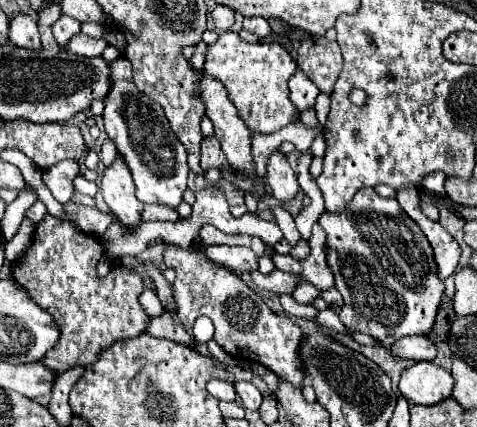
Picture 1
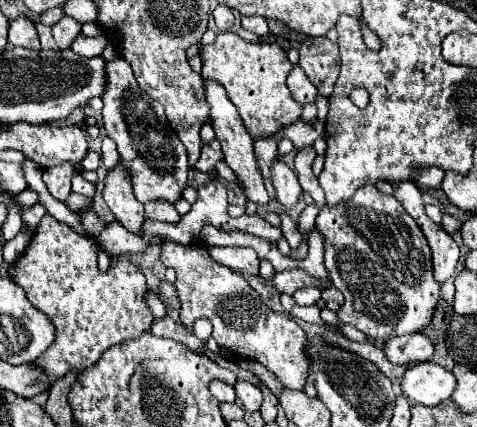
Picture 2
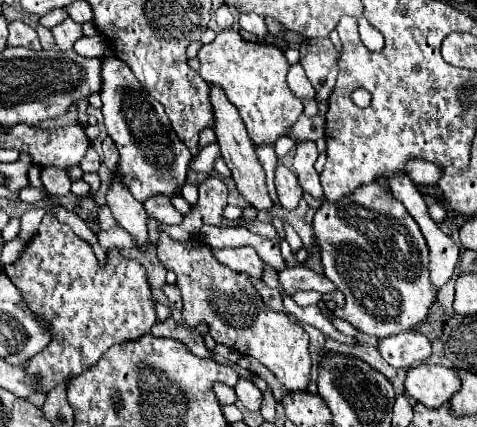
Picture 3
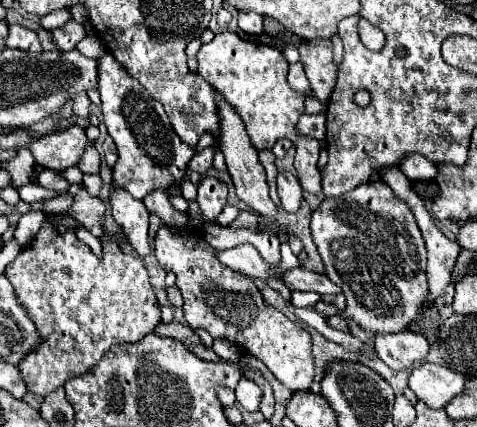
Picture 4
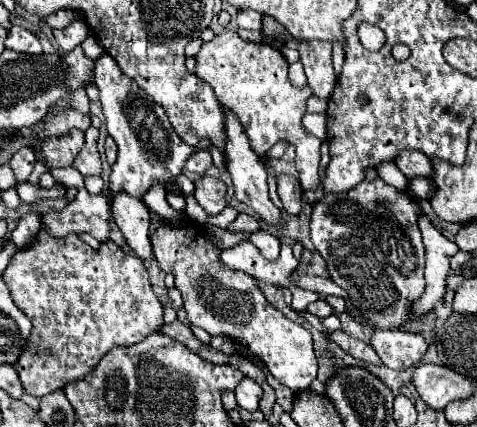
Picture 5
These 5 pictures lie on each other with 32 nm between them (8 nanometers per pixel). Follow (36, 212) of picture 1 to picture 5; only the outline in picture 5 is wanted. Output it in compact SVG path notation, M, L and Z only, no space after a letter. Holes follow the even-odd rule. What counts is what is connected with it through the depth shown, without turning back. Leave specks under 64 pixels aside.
M26 214L18 222L18 226L16 226L16 230L12 232L10 238L16 244L16 248L22 250L22 248L28 248L28 244L32 244L38 230L40 230L40 216L38 214Z

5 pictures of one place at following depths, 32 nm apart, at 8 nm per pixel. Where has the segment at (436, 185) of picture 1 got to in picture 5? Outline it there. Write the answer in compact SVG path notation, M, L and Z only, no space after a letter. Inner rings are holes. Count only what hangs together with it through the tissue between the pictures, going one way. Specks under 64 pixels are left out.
M404 150L396 156L396 166L404 172L406 178L416 178L416 176L426 176L430 178L432 176L432 164L430 164L430 158L424 156L422 152L416 152L416 150Z

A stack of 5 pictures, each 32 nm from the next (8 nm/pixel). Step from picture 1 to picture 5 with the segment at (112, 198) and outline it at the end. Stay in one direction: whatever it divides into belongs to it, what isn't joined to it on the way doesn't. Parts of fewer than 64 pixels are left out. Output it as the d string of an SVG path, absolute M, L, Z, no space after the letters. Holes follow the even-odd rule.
M120 194L116 200L112 200L112 218L116 226L120 228L126 244L136 252L138 258L146 260L152 258L150 248L150 214L142 200Z

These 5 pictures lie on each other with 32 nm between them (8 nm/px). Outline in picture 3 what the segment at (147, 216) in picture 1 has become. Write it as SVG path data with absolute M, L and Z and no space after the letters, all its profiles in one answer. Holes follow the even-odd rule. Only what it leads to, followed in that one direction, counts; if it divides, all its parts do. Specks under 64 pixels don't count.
M156 194L156 196L148 198L148 200L144 202L144 206L146 206L146 212L152 214L152 216L156 216L161 223L179 225L180 222L184 220L184 216L174 210L170 198L166 198L166 196L162 196L162 194Z

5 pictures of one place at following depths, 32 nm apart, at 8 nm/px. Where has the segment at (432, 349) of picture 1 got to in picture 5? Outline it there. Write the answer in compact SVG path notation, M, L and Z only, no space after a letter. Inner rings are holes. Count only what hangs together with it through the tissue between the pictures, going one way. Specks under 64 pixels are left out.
M374 330L370 344L392 370L406 370L418 364L428 350L424 336L404 330Z

